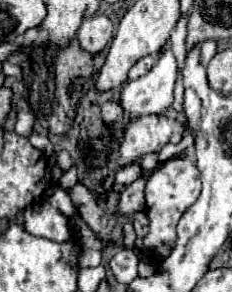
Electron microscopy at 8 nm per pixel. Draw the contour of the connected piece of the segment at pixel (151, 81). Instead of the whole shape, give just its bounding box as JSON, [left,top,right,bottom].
[120,49,178,121]

